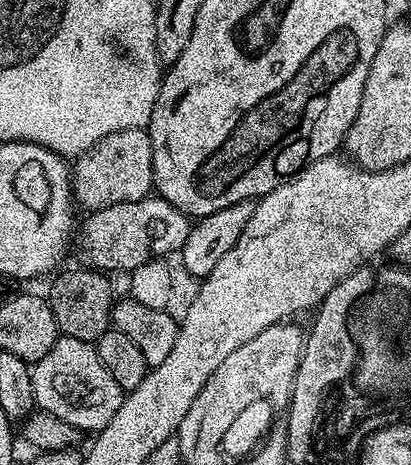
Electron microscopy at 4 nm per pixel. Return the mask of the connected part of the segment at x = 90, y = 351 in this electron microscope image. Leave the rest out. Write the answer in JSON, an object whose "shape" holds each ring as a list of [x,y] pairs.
{"shape":[[[61,335],[54,342],[50,354],[35,361],[31,370],[37,405],[85,433],[95,434],[106,427],[110,418],[118,414],[118,406],[122,406],[126,395],[118,382],[110,378],[110,370],[102,366],[95,347],[87,340]]]}

